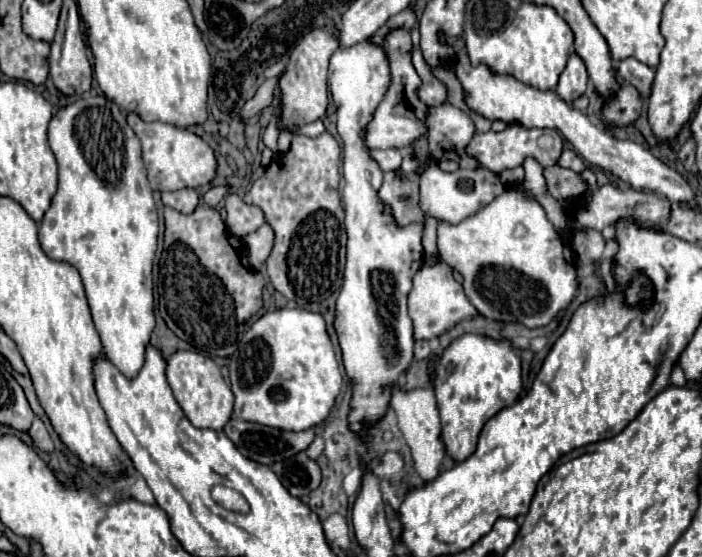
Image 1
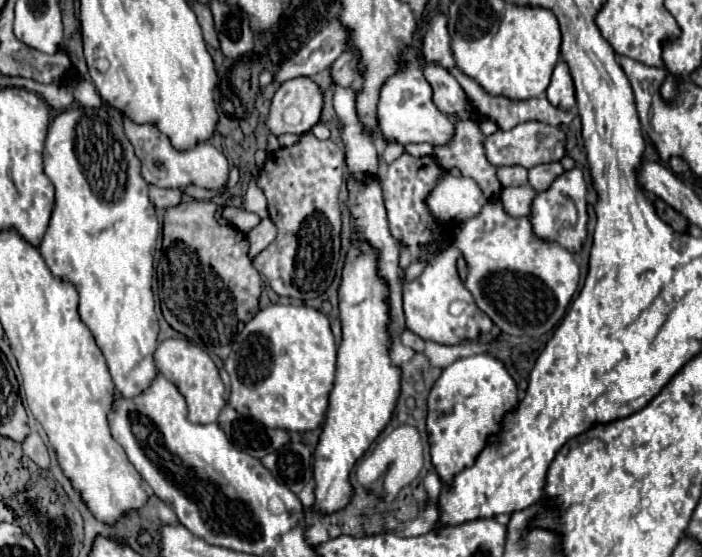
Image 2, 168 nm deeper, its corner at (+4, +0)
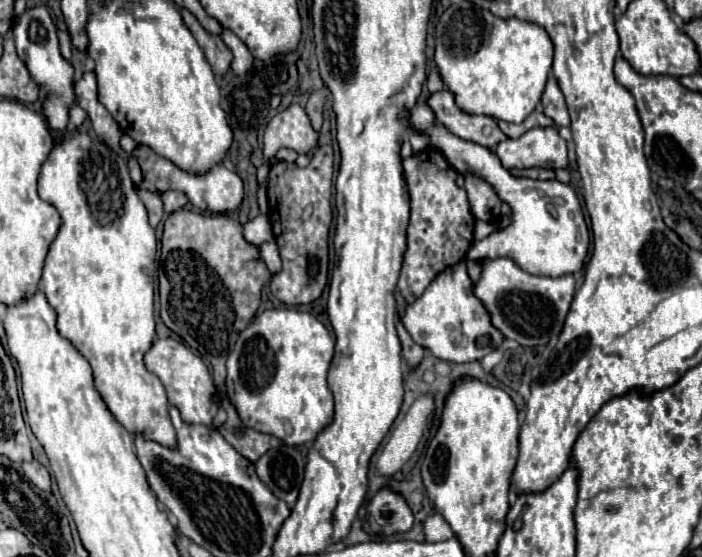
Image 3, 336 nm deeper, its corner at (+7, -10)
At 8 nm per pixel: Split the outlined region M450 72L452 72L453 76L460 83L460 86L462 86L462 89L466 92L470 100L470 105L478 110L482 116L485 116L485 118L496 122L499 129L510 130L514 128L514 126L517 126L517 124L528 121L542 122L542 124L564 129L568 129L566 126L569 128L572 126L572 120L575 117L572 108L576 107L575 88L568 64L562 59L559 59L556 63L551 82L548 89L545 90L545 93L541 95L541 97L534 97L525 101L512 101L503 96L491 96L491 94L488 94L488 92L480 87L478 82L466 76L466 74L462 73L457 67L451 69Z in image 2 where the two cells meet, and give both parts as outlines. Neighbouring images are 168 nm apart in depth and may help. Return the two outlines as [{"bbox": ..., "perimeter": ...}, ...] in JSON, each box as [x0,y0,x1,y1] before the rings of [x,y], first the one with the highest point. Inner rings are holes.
[{"bbox":[544,59,576,111],"perimeter":[[[559,59],[556,63],[551,82],[544,95],[552,106],[560,110],[572,111],[572,108],[576,107],[574,82],[568,64],[564,60]]]},{"bbox":[450,67,575,130],"perimeter":[[[457,67],[451,69],[450,72],[452,72],[453,76],[460,83],[460,86],[462,86],[462,89],[466,92],[466,95],[470,100],[470,105],[478,110],[482,116],[485,116],[485,118],[496,122],[499,129],[510,130],[511,128],[514,128],[514,126],[517,126],[517,124],[528,121],[542,122],[542,124],[564,129],[568,129],[566,126],[569,128],[572,126],[571,124],[575,117],[575,113],[572,111],[563,111],[552,106],[544,94],[541,95],[541,97],[534,97],[525,101],[512,101],[503,96],[491,96],[491,94],[488,94],[488,92],[480,87],[478,82],[475,82],[472,78],[466,76],[466,74],[462,73]]]}]

